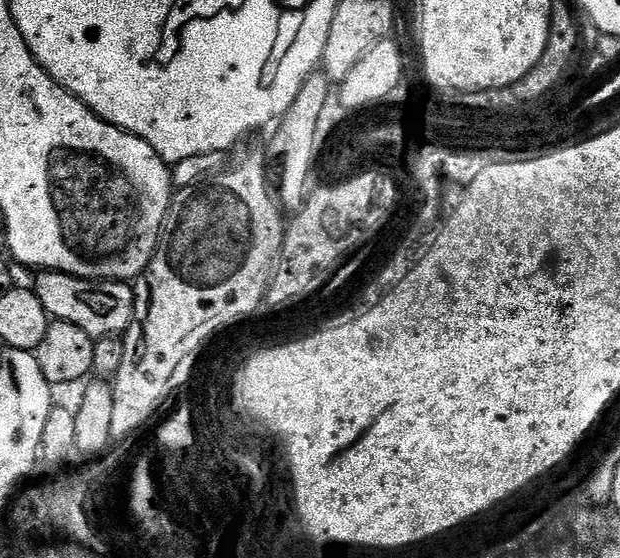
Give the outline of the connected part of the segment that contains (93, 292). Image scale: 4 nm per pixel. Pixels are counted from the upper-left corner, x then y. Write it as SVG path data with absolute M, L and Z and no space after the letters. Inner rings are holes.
M46 270L36 276L38 278L35 293L45 306L45 311L49 313L50 319L75 324L75 328L83 328L83 332L87 332L94 340L124 335L124 330L133 322L135 290L128 282L102 282L91 278L76 278L58 270Z

